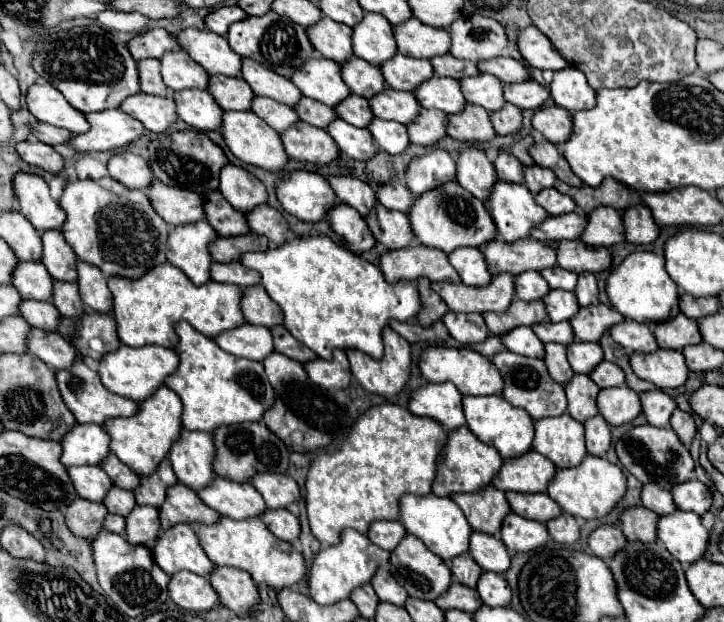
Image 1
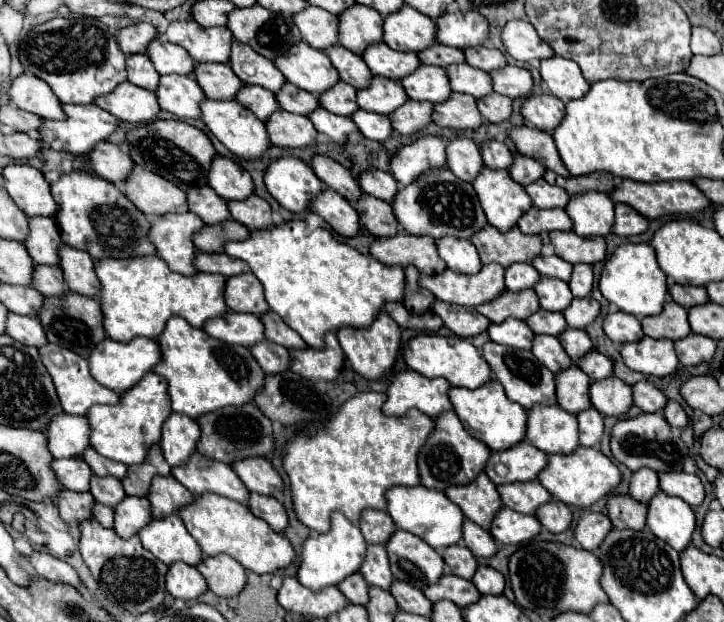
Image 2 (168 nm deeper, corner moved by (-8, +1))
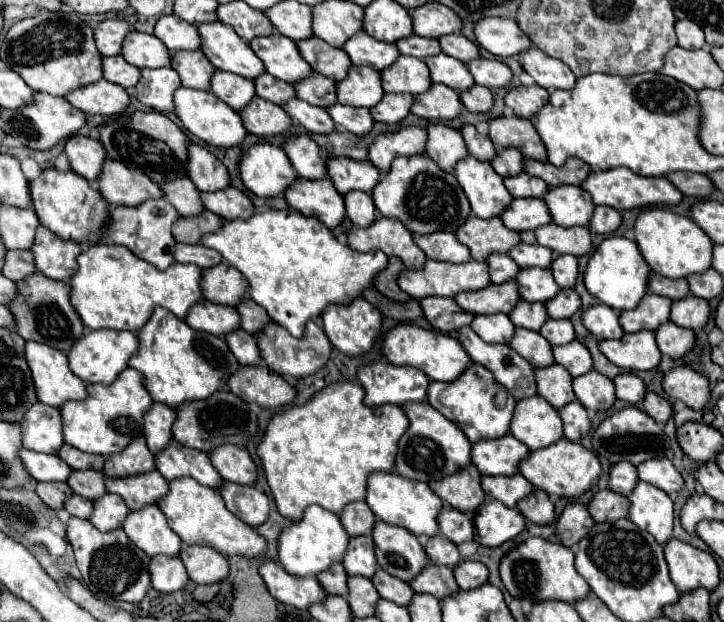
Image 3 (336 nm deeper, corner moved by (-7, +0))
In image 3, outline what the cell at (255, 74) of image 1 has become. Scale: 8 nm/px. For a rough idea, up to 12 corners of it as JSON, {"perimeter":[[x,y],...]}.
{"perimeter":[[221,22],[197,26],[215,68],[255,80],[265,72],[251,46]]}

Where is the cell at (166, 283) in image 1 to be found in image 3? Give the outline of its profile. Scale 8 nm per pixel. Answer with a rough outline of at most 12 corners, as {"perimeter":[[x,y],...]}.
{"perimeter":[[117,244],[79,254],[71,304],[91,330],[185,318],[203,270]]}

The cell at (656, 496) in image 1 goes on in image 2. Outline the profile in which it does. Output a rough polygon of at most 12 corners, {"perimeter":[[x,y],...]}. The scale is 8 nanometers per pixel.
{"perimeter":[[656,471],[632,473],[630,497],[648,503],[660,491]]}

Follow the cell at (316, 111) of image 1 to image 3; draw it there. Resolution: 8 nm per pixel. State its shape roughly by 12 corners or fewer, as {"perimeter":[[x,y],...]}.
{"perimeter":[[267,72],[255,80],[257,96],[283,106],[295,96],[291,84]]}

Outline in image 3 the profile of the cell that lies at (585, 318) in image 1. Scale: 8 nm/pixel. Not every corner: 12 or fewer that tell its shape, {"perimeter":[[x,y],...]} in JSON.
{"perimeter":[[561,290],[547,302],[549,318],[571,318],[581,310],[575,290]]}

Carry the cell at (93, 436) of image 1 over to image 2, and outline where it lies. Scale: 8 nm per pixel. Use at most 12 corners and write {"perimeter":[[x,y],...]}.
{"perimeter":[[58,413],[44,431],[56,459],[88,449],[86,417]]}

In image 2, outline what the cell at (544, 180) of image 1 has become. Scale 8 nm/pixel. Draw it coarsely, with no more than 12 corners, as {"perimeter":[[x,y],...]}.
{"perimeter":[[516,153],[508,173],[528,185],[544,175],[540,161]]}

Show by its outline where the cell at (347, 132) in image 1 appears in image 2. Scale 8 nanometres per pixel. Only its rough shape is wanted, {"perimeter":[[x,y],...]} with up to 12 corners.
{"perimeter":[[322,107],[308,113],[318,133],[336,143],[346,143],[358,133],[348,117]]}

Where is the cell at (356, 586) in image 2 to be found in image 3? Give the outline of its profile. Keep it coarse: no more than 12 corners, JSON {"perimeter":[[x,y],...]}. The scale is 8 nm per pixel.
{"perimeter":[[341,564],[317,576],[327,594],[347,596],[349,576]]}

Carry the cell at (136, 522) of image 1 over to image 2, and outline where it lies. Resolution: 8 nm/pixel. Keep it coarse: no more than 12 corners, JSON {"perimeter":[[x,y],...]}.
{"perimeter":[[126,495],[114,507],[114,531],[136,535],[150,519],[144,497]]}

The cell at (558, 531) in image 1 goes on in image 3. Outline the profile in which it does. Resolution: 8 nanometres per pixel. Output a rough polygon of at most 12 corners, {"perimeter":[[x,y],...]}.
{"perimeter":[[543,490],[521,500],[519,510],[539,526],[555,520],[555,506]]}

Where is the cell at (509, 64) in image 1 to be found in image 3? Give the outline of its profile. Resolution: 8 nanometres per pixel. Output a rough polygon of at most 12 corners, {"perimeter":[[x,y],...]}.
{"perimeter":[[465,36],[439,38],[445,54],[471,62],[481,58],[479,46]]}

